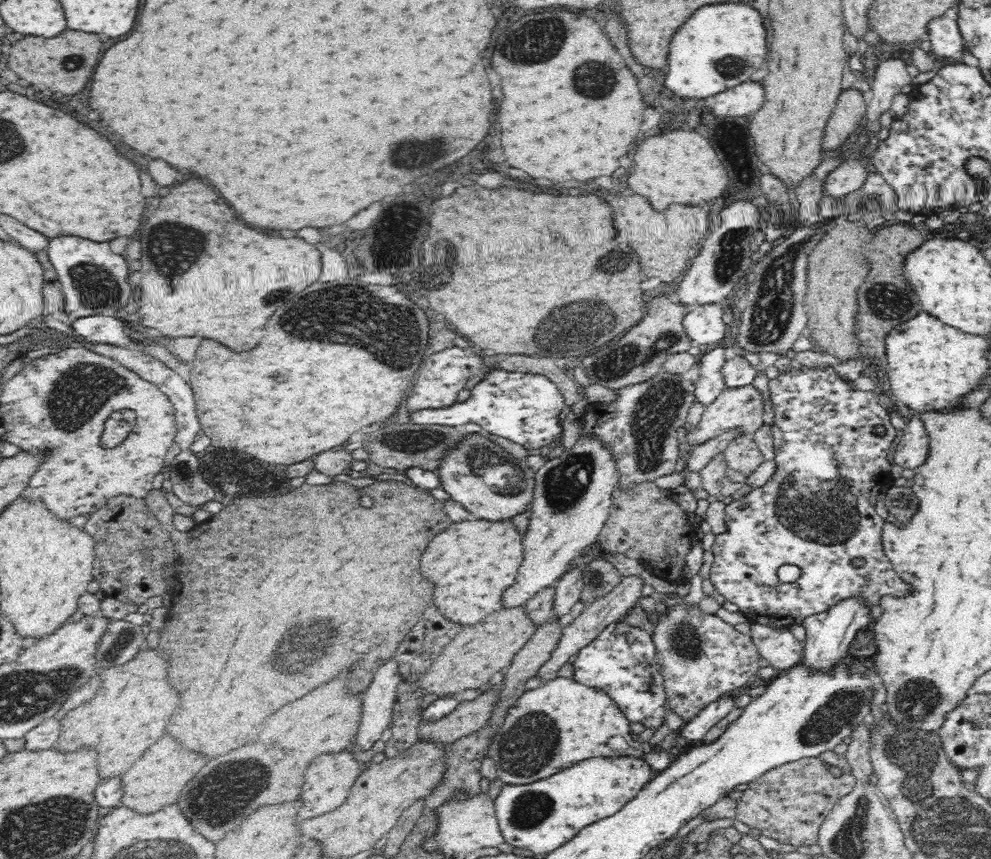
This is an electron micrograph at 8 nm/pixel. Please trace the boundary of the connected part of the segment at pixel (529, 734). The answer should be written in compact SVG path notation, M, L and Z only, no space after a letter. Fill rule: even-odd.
M558 677L539 688L524 692L516 700L510 707L498 734L494 736L494 742L490 746L490 756L496 765L500 782L504 782L505 785L524 786L524 784L532 784L544 780L544 778L550 778L588 758L610 758L620 754L641 758L644 753L641 751L641 742L637 737L631 730L627 718L621 714L620 709L606 694L583 684L580 685L572 678ZM616 735L622 736L628 744L620 752L616 752L606 745L606 742Z

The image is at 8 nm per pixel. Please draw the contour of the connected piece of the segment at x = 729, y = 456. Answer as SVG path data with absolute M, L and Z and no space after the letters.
M738 436L725 448L724 456L729 468L740 471L746 476L754 474L758 466L766 461L764 453L750 436Z

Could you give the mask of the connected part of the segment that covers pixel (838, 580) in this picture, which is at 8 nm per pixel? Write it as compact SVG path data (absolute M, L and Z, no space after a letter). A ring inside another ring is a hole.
M804 366L800 369L782 372L774 380L769 380L769 388L775 413L775 422L771 428L774 447L776 447L776 456L774 456L776 470L762 488L756 488L755 491L751 491L738 500L733 500L731 504L725 506L724 522L728 530L715 535L715 543L712 547L714 560L709 579L714 584L716 595L724 601L736 604L739 611L749 617L751 623L762 623L772 628L788 629L790 626L802 626L808 616L824 613L848 598L859 598L863 602L863 606L871 607L880 604L884 596L900 598L912 594L912 586L901 580L883 551L881 532L884 520L875 511L880 491L892 482L890 471L892 463L888 459L888 450L892 448L892 443L899 440L899 432L891 424L890 413L884 409L884 406L879 407L878 397L874 392L862 392L862 390L854 389L851 382L842 380L832 366L827 366L824 369ZM880 425L886 429L886 434L881 437L874 434L874 428ZM856 560L862 560L864 564L856 566L854 564ZM784 564L794 564L800 568L801 575L796 581L788 583L782 582L778 578L778 568Z

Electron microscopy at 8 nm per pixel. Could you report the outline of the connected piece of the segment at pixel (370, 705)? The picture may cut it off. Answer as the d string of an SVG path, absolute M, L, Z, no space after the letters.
M396 658L382 664L374 676L374 682L364 692L362 724L356 736L356 746L360 752L370 752L393 722L396 688L402 682L398 664L400 660Z

